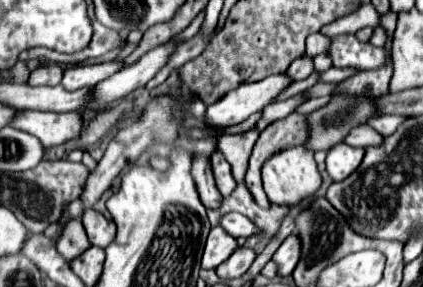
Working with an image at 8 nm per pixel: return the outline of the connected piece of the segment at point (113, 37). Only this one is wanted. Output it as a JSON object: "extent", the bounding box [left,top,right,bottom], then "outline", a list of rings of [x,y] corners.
{"extent":[21,20,123,64],"outline":[[[97,20],[93,22],[93,40],[89,44],[89,48],[81,50],[81,52],[75,52],[75,54],[59,54],[59,52],[53,52],[53,50],[47,50],[47,48],[33,48],[33,50],[27,50],[21,54],[21,60],[31,60],[31,58],[47,58],[49,62],[63,62],[63,64],[81,64],[83,60],[87,58],[95,58],[95,56],[101,56],[109,50],[115,50],[123,44],[123,40],[119,38],[119,32],[113,30],[113,28],[105,28],[103,24],[99,24]]]}

